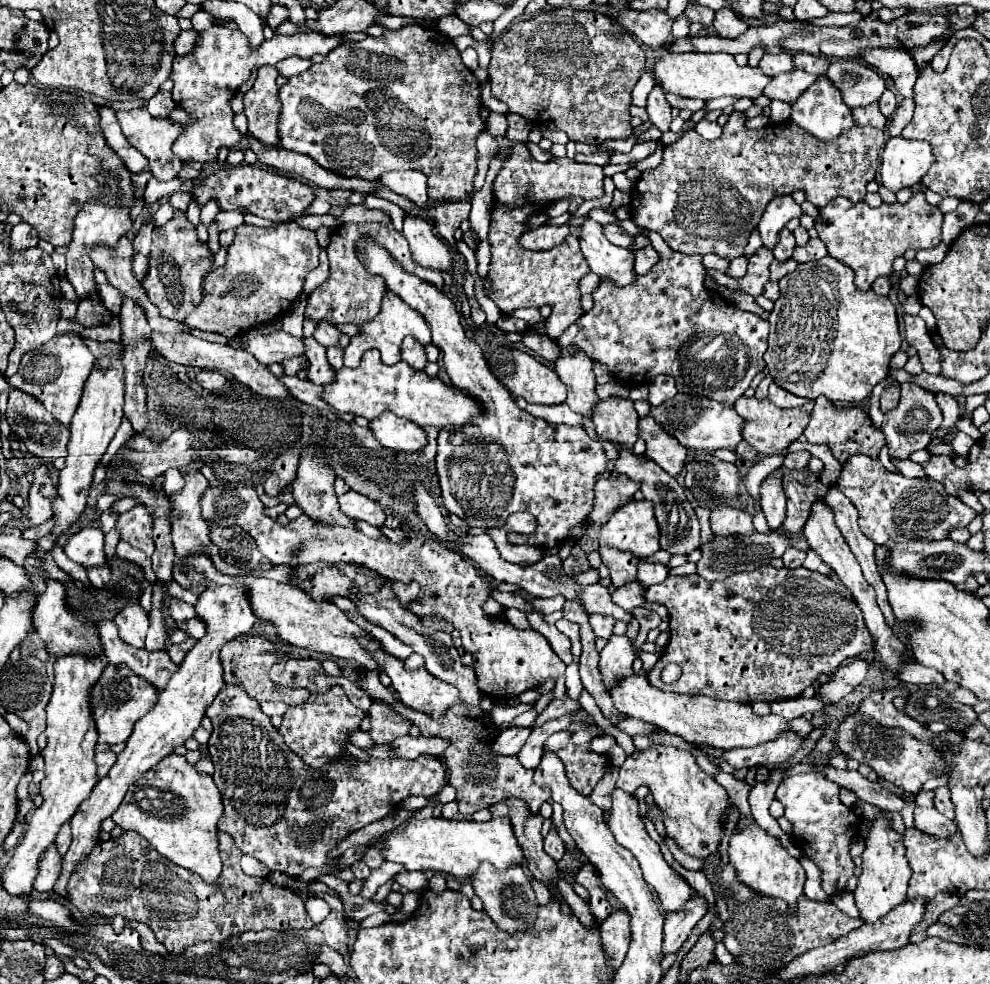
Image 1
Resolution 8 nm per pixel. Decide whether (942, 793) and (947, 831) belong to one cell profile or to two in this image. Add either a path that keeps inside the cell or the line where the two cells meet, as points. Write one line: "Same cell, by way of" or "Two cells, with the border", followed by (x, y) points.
Two cells, with the border (936, 790), (934, 795), (935, 808), (941, 814), (943, 814), (944, 817), (953, 820)

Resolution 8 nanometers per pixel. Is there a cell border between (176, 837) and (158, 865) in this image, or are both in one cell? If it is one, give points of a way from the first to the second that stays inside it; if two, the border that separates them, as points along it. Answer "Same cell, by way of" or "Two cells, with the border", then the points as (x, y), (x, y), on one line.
Two cells, with the border (143, 838), (150, 842), (150, 845), (161, 856), (165, 856), (174, 865), (188, 870)

